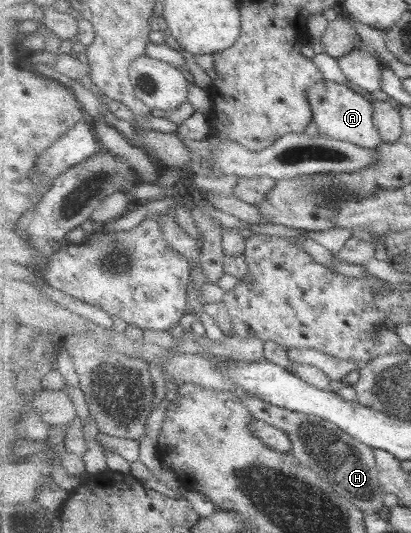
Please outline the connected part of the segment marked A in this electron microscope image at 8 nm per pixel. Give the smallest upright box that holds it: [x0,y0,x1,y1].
[309,78,384,148]

